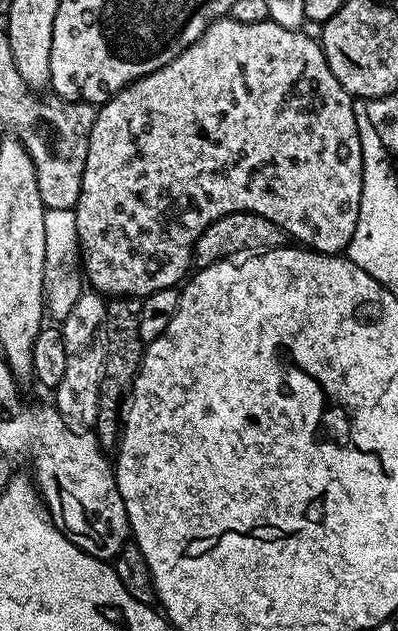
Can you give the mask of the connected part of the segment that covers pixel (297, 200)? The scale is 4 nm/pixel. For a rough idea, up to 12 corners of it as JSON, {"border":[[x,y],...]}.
{"border":[[224,16],[98,107],[90,289],[178,287],[265,216],[319,254],[360,208],[322,45]]}

